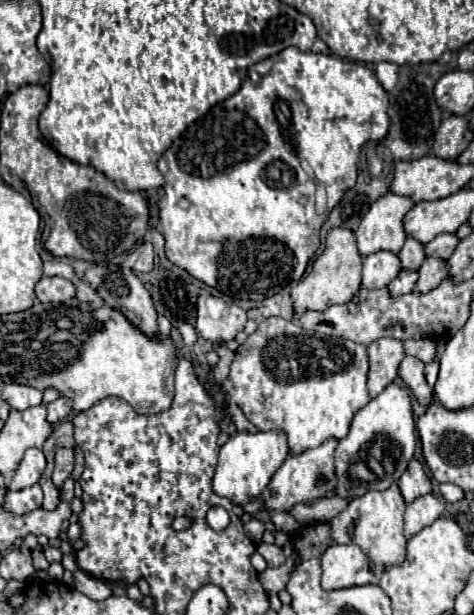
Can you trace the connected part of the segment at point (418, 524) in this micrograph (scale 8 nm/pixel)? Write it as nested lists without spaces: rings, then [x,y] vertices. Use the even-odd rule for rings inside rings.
[[[426,494],[416,498],[406,506],[406,516],[404,516],[404,536],[412,538],[418,534],[424,526],[432,524],[436,518],[440,518],[444,512],[444,502],[436,498],[434,494]]]

